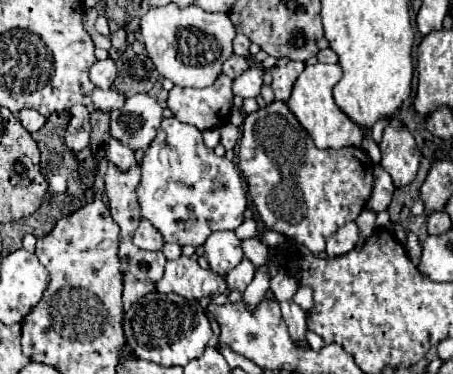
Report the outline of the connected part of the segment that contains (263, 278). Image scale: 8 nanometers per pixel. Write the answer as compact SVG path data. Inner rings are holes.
M261 266L253 278L253 282L247 286L247 290L243 292L243 302L247 308L257 308L257 304L261 304L261 300L265 300L265 294L269 290L269 274L267 274L267 266Z

